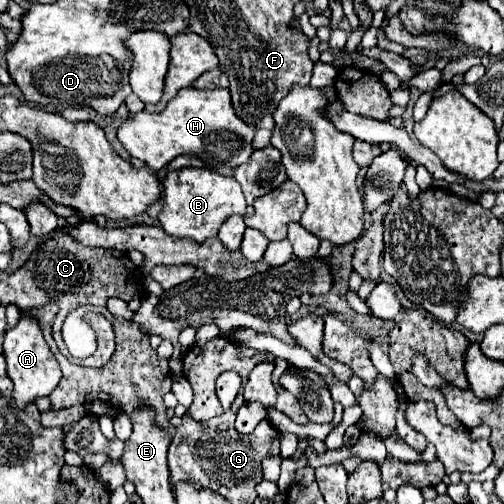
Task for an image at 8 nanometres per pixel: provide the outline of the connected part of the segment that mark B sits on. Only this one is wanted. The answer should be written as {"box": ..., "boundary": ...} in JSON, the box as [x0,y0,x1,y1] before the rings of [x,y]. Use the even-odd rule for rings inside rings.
{"box":[159,168,245,242],"boundary":[[[181,168],[175,172],[167,172],[163,180],[163,210],[159,212],[159,224],[163,230],[175,238],[191,238],[195,242],[205,242],[207,238],[215,238],[221,224],[233,214],[245,214],[245,198],[239,188],[239,182],[231,176],[223,176],[215,170],[207,168]]]}

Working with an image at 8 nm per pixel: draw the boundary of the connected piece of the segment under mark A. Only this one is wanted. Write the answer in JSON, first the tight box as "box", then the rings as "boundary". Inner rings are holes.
{"box":[3,312,61,408],"boundary":[[[23,312],[17,326],[13,326],[5,332],[3,354],[7,360],[7,376],[15,384],[13,398],[19,404],[19,408],[33,402],[39,396],[49,396],[49,392],[57,388],[57,384],[61,380],[61,370],[59,370],[59,364],[57,364],[51,348],[47,348],[47,342],[43,340],[43,330],[39,328],[39,322],[35,322],[33,316],[27,316]]]}

